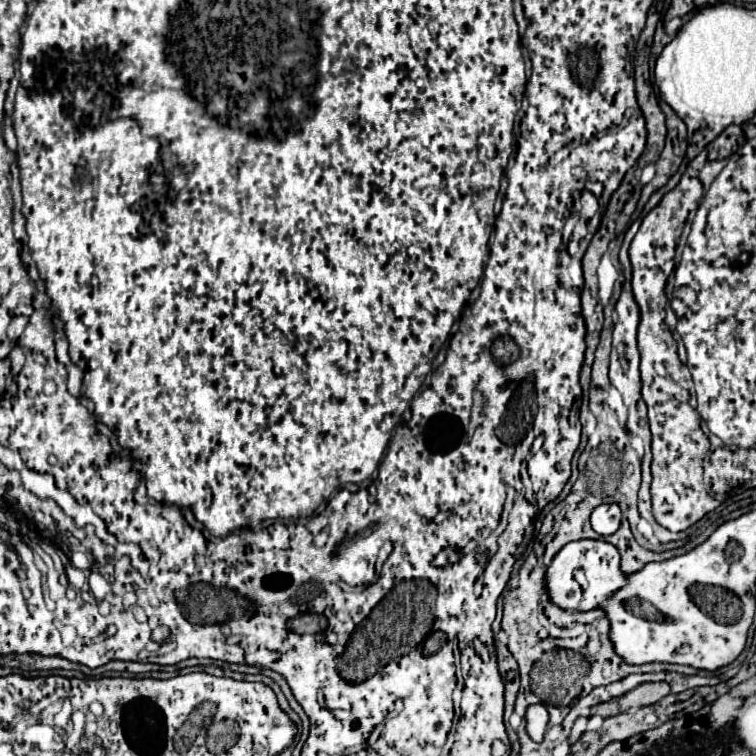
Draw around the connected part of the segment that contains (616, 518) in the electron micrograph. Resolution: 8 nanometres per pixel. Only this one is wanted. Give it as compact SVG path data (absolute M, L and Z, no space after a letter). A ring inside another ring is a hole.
M615 503L611 505L599 505L591 515L591 525L601 535L611 535L621 525L622 512Z

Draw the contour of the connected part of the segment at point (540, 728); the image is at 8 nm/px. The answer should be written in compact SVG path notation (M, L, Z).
M537 703L537 705L529 705L525 711L525 719L527 719L527 735L535 741L541 743L545 729L547 729L547 721L549 721L549 713L547 709Z

